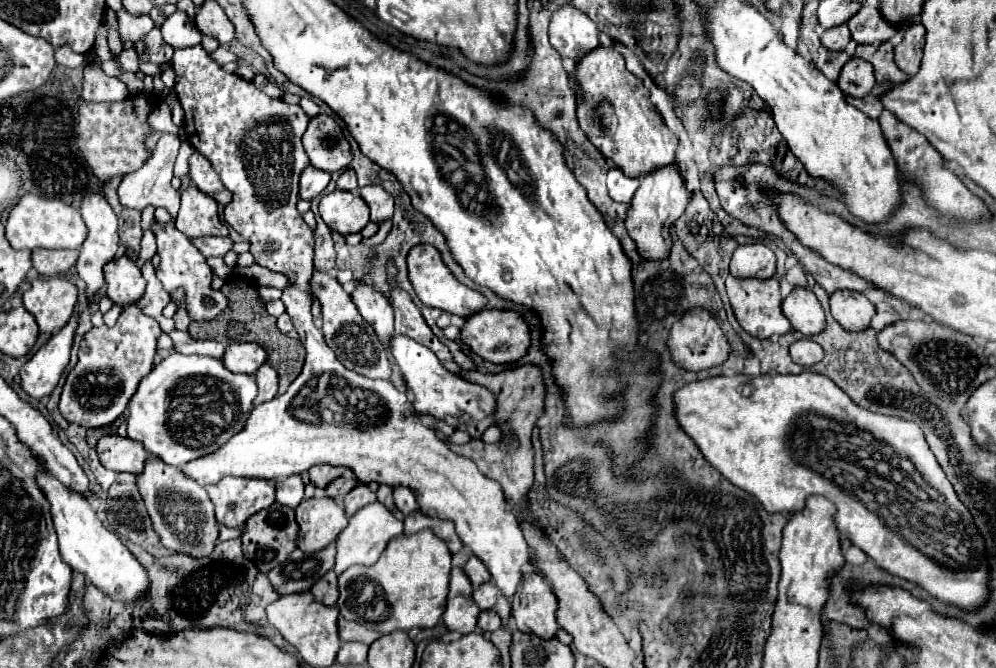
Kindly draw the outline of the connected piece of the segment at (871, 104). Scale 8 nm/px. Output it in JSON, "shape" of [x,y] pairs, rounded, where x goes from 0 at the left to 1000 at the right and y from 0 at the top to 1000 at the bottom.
{"shape":[[[883,124],[870,145],[864,145],[864,148],[856,148],[854,142],[848,142],[848,145],[850,145],[850,151],[852,151],[854,157],[862,160],[862,166],[866,166],[868,172],[881,178],[881,175],[885,172],[885,166],[887,166],[883,148],[885,148],[885,142],[887,142],[889,136],[893,136],[895,130],[897,130],[897,124]]]}

